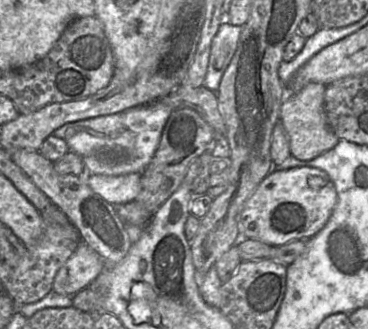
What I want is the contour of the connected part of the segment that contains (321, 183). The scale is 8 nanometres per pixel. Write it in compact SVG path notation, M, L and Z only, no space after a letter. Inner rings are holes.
M312 167L273 168L246 201L240 214L239 232L241 238L258 240L270 246L308 240L325 226L336 203L335 186L325 171Z

